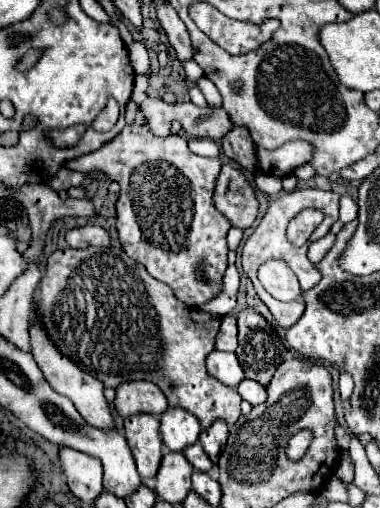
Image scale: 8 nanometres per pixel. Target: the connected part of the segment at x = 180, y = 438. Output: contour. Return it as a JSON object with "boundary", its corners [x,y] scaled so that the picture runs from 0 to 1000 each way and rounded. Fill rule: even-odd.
{"boundary":[[[442,803],[421,819],[421,854],[447,886],[484,886],[521,866],[526,831],[484,803]]]}

